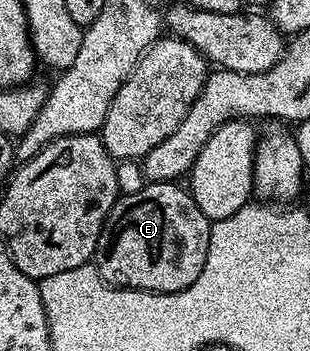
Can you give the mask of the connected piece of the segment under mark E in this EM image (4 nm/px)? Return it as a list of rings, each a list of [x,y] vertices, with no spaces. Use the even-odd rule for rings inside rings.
[[[170,181],[145,186],[137,193],[117,197],[100,232],[94,264],[105,285],[177,293],[198,279],[206,263],[210,220],[195,205],[187,188],[179,189],[179,184]]]

